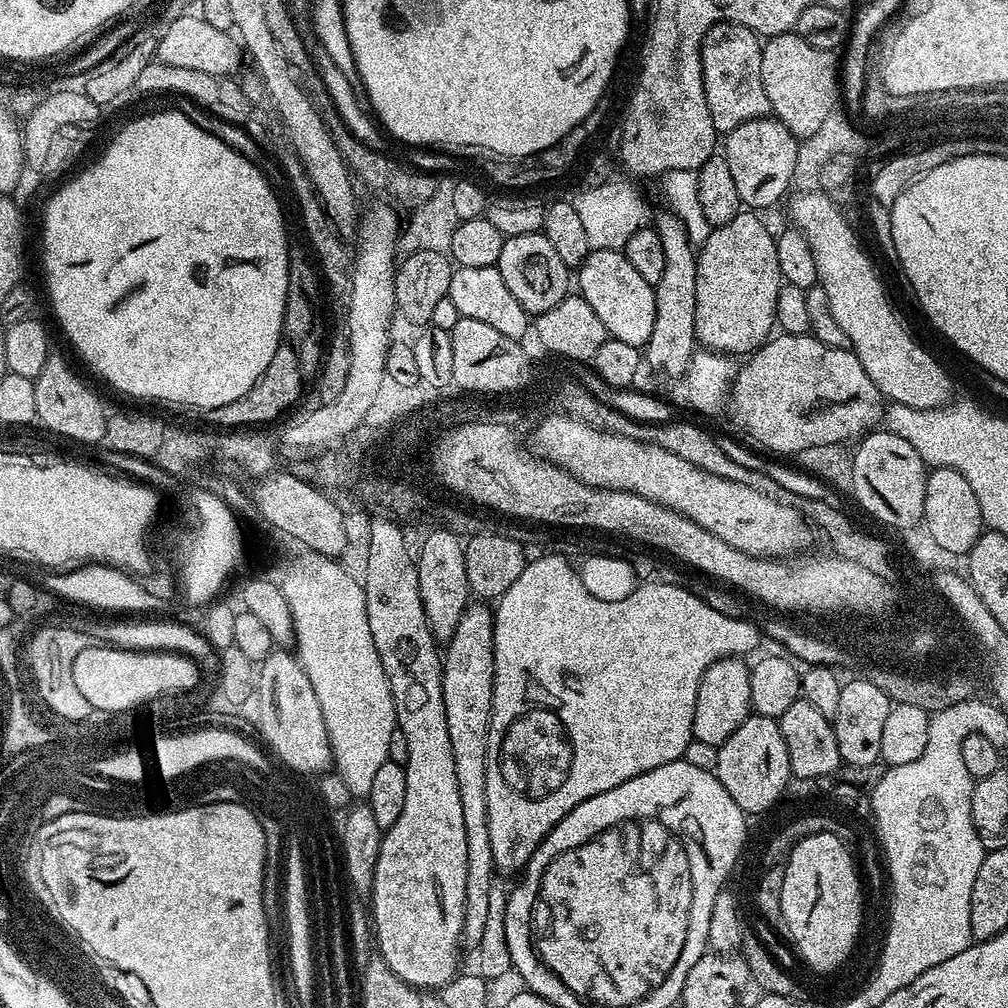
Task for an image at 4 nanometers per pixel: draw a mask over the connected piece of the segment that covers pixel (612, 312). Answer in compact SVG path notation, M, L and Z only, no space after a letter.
M596 250L589 252L583 264L578 269L580 275L579 295L586 298L586 302L590 302L594 314L598 314L598 319L602 322L602 326L606 326L609 337L618 342L630 342L630 346L643 349L650 338L650 330L654 330L654 310L656 309L656 289L653 285L646 282L646 278L642 278L642 274L638 274L638 270L634 270L634 266L630 266L630 262L626 259L623 251L612 250Z

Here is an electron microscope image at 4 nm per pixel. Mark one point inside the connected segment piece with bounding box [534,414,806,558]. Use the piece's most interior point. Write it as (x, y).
(754, 522)

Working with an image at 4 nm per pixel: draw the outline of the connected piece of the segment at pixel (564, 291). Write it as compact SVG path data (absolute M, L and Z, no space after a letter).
M543 231L507 237L495 268L502 274L502 282L506 282L510 294L514 294L514 298L518 298L519 304L530 314L550 310L550 306L558 306L558 302L569 295L570 270L562 258L558 258L558 250L550 246L550 238L546 238Z

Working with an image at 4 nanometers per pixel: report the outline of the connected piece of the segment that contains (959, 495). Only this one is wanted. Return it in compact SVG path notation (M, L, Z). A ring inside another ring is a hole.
M932 468L926 482L926 506L924 507L923 527L928 527L928 536L941 553L949 552L952 556L967 557L968 551L978 542L986 525L978 498L970 490L970 482L957 468Z

